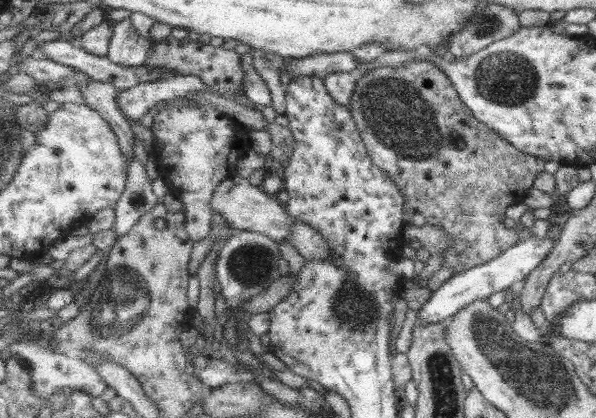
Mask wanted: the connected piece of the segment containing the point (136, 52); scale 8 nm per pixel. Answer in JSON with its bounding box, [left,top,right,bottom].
[108,18,153,68]

